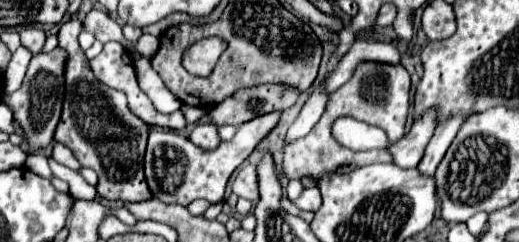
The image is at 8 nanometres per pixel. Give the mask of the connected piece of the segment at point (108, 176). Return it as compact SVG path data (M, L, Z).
M71 19L71 21L63 23L59 29L59 47L65 47L65 51L69 51L69 63L65 67L65 83L67 85L65 85L63 115L61 115L61 121L59 121L57 131L55 131L55 141L69 147L83 167L89 167L99 175L99 185L97 185L99 197L119 199L123 203L137 203L137 201L153 199L153 193L151 193L149 185L145 183L145 173L143 173L143 155L145 155L149 125L141 123L141 119L137 119L129 111L123 91L109 89L107 85L103 85L101 81L97 81L93 77L93 71L89 69L85 53L81 51L79 41L77 41L81 29L83 27L81 27L79 19Z

